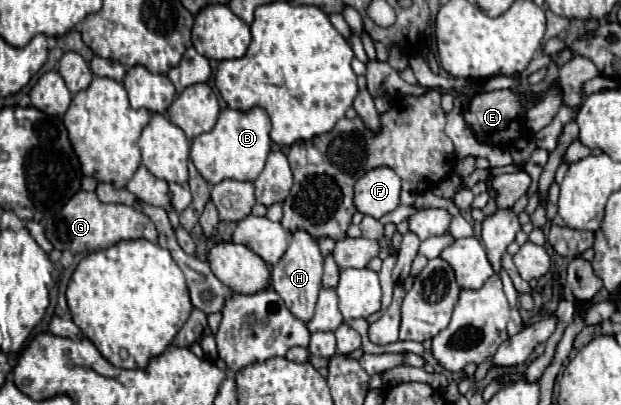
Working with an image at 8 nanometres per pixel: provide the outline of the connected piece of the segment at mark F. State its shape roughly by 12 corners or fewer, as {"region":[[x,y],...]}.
{"region":[[376,167],[354,185],[354,205],[374,219],[400,205],[400,177]]}

